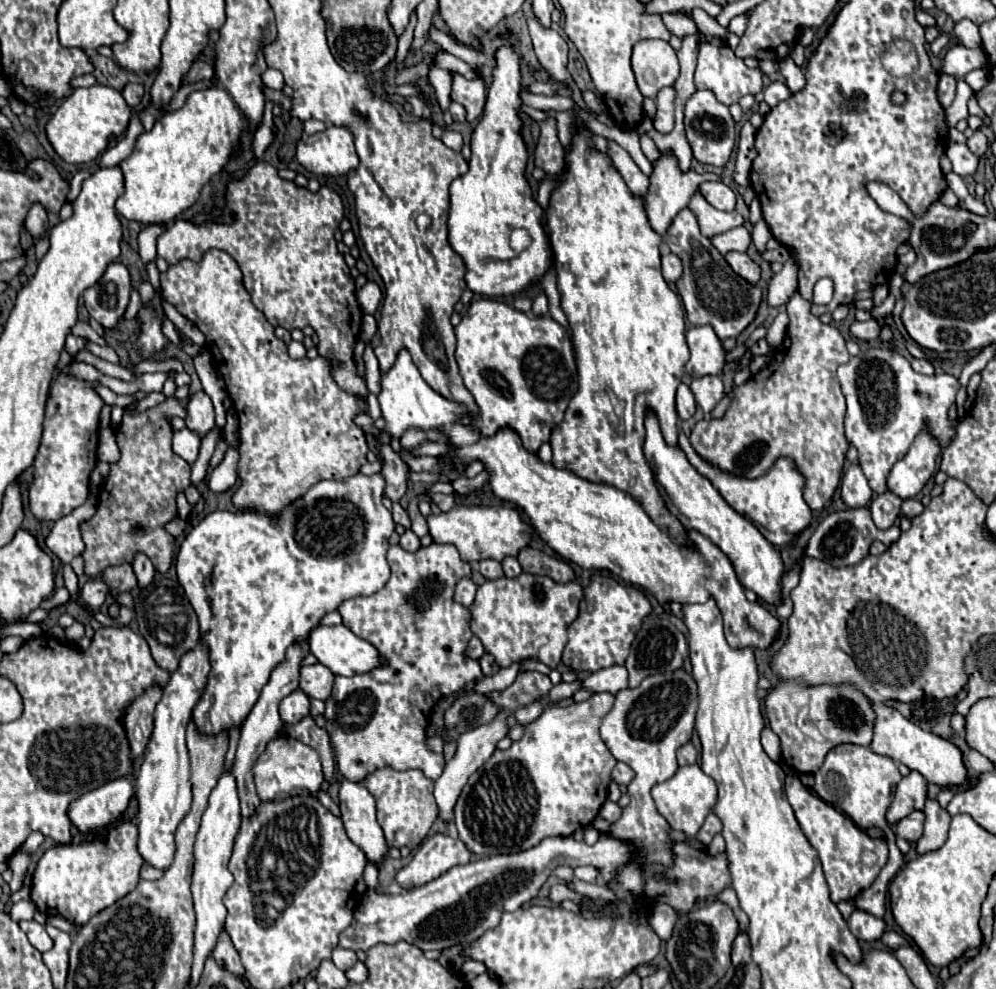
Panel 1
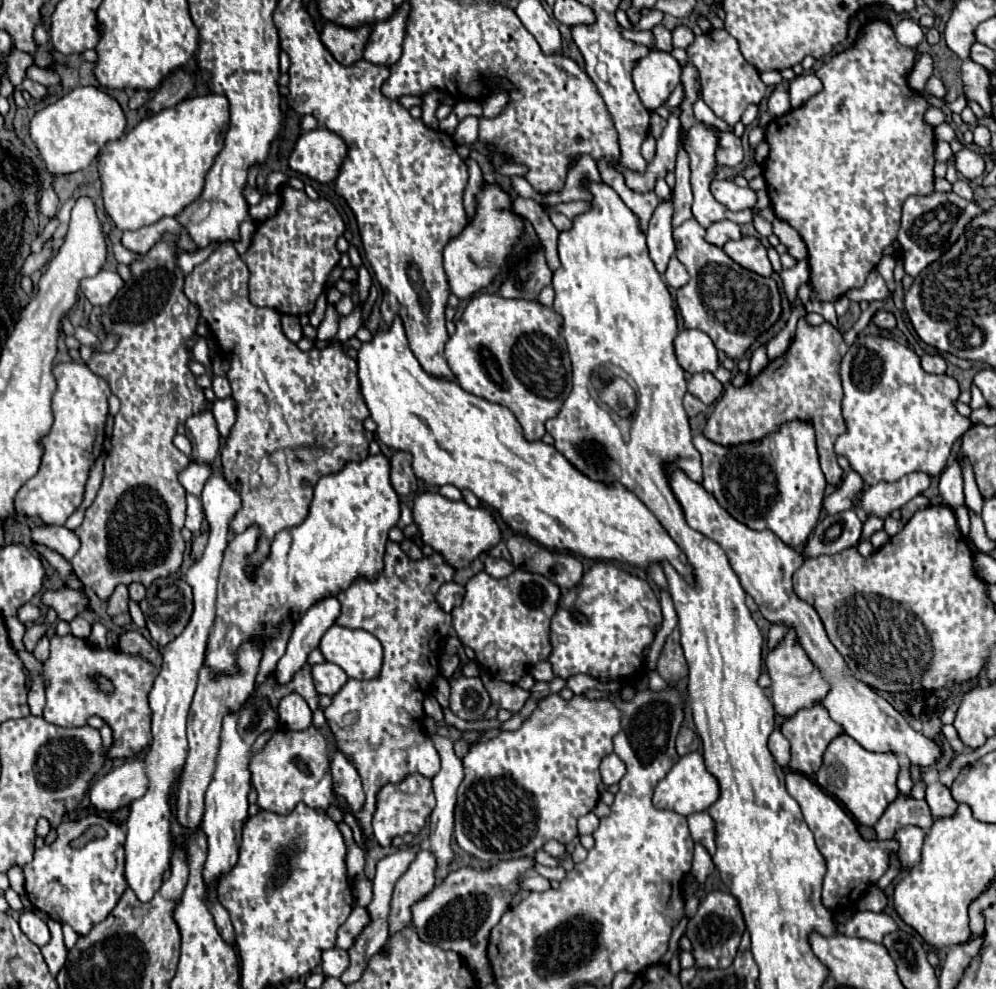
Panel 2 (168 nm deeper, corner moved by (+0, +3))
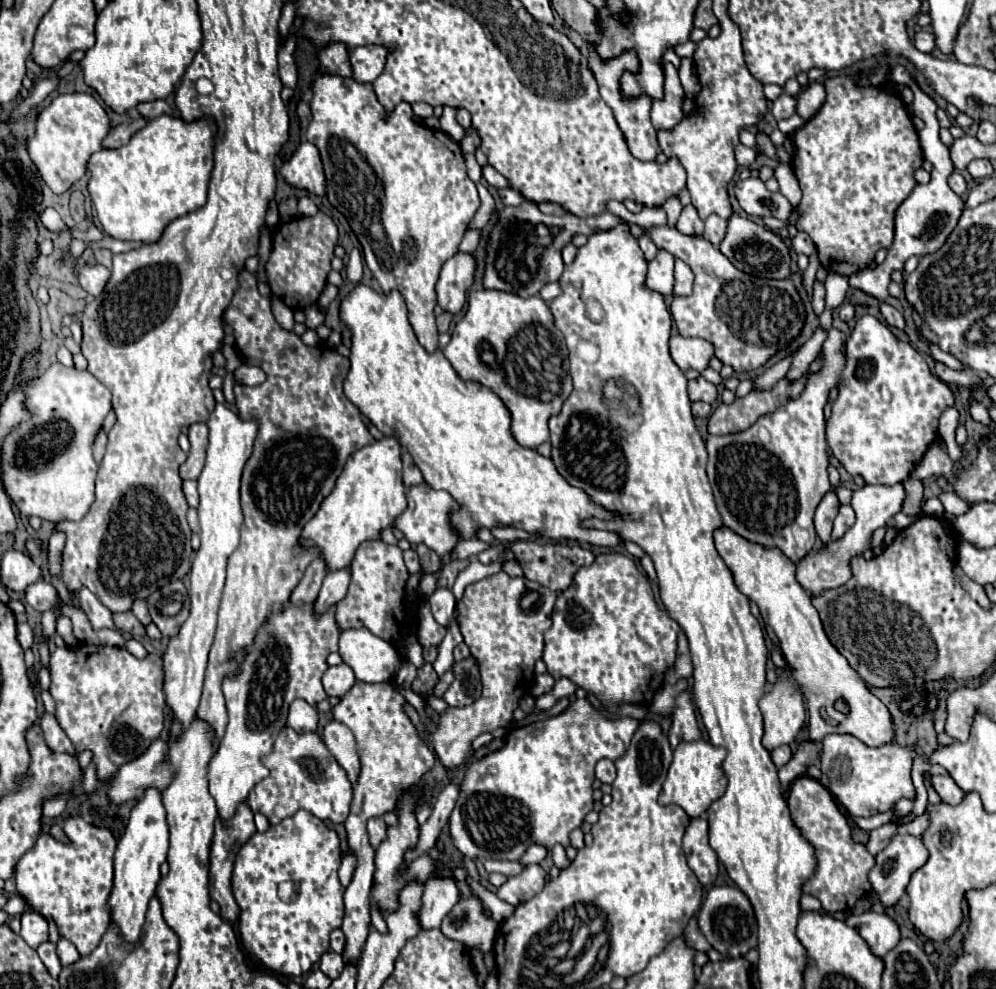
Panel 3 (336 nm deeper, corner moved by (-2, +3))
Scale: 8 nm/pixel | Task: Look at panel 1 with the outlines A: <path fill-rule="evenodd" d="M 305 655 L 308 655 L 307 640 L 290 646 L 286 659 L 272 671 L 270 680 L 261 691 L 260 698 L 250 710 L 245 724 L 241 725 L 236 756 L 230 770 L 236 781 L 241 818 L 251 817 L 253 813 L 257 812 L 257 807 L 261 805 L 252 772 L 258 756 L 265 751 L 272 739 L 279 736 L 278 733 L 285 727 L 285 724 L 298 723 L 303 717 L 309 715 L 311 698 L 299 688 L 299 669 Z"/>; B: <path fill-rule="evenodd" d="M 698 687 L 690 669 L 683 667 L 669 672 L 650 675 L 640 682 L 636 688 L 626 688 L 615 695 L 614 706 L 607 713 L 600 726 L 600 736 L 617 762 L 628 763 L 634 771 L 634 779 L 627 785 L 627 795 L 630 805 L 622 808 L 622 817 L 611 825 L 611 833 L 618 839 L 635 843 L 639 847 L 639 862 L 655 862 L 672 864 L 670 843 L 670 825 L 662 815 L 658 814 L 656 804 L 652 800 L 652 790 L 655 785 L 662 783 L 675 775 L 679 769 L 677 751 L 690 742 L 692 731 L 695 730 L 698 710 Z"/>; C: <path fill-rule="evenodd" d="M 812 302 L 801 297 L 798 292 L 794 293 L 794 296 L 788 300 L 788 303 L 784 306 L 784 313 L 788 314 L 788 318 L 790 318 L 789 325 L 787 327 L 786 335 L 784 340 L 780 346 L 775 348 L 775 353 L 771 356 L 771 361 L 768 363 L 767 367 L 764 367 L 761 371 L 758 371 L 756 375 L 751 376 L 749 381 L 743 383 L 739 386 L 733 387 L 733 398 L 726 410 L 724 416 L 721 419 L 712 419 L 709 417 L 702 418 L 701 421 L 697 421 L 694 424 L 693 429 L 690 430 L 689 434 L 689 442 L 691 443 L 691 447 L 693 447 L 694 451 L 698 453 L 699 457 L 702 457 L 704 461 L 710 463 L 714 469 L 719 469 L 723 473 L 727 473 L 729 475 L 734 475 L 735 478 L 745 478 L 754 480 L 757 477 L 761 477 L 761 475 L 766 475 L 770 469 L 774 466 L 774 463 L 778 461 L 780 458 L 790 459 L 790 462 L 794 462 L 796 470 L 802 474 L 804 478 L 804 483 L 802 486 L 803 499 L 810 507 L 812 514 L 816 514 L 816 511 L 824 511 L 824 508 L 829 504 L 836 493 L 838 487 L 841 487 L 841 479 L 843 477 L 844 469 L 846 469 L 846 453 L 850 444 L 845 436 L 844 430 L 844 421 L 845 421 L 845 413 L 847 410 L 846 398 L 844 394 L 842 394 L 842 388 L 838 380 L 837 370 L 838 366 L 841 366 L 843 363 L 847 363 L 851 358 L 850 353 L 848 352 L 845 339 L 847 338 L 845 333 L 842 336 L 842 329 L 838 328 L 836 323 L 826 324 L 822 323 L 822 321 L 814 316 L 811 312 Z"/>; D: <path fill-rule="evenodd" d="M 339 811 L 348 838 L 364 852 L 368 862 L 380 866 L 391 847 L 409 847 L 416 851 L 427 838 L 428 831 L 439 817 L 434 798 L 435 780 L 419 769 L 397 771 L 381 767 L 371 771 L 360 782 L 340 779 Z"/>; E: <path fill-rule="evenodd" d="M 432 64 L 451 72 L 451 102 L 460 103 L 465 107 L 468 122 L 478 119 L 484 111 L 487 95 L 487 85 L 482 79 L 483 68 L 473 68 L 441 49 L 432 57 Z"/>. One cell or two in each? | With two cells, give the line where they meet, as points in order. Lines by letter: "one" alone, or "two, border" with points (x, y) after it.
A: two, border (298, 688), (292, 690), (278, 704), (278, 713), (284, 724)
B: one
C: one
D: two, border (358, 782), (374, 799), (376, 821), (390, 847)
E: two, border (475, 68), (476, 76), (474, 78), (468, 78), (457, 71), (451, 72)

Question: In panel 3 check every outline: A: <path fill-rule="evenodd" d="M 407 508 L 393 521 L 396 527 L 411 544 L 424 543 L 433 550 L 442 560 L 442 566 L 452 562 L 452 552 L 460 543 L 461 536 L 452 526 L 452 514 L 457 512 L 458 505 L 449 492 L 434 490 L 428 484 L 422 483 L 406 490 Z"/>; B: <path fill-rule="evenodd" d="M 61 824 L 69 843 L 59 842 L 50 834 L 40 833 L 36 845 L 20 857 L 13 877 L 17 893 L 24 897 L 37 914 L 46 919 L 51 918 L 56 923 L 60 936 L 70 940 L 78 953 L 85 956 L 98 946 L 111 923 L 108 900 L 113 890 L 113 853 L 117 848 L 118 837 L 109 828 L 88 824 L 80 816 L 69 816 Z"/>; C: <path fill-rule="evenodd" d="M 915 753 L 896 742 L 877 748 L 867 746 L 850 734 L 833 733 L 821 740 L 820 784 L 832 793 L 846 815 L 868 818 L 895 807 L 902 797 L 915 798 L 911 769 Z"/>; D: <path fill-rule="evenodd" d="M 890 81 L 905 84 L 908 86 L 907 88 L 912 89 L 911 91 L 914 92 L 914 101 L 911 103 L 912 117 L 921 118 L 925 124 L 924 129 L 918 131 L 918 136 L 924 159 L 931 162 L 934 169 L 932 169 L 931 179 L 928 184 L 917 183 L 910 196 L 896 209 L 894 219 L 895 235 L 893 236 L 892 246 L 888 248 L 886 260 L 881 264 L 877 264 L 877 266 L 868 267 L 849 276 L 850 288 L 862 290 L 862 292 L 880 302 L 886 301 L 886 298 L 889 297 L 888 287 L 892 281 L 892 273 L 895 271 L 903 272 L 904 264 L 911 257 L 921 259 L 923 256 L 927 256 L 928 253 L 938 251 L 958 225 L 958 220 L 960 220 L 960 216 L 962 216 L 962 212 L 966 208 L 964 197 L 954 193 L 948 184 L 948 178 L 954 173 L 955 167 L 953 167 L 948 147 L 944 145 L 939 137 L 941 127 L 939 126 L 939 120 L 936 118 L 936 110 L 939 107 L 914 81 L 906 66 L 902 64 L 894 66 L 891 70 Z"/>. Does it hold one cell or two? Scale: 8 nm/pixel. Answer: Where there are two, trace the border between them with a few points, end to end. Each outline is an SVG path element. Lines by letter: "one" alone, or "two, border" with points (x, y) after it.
A: one
B: one
C: one
D: one

